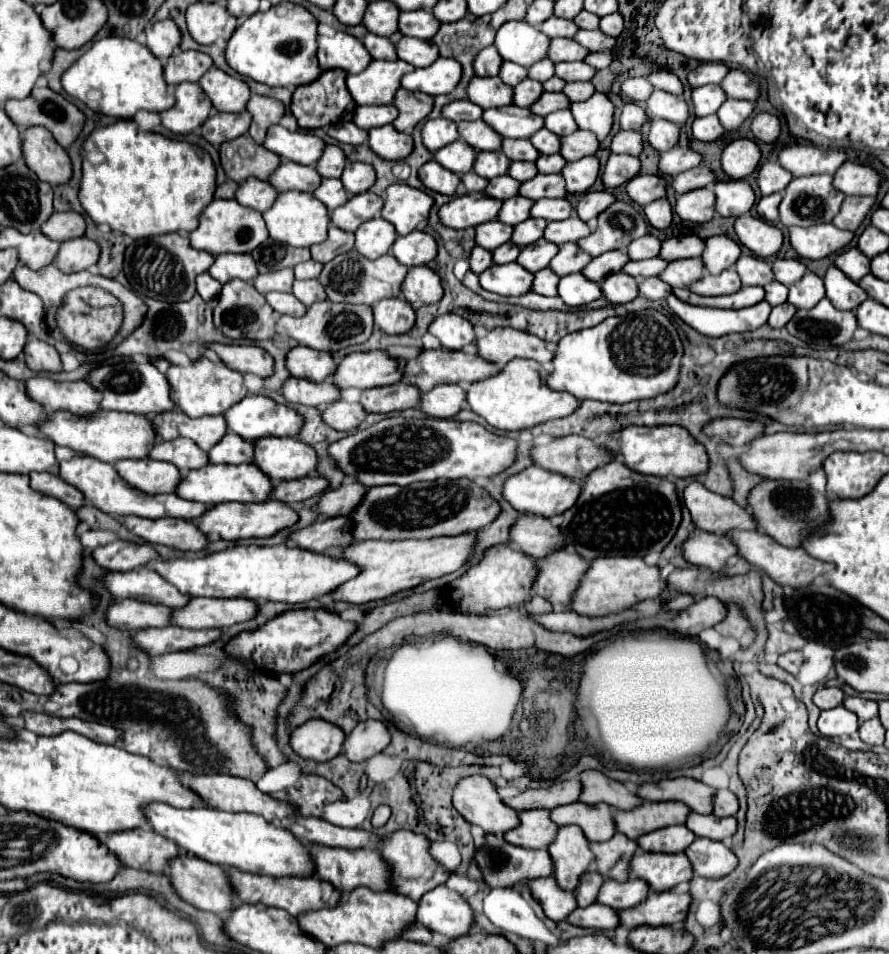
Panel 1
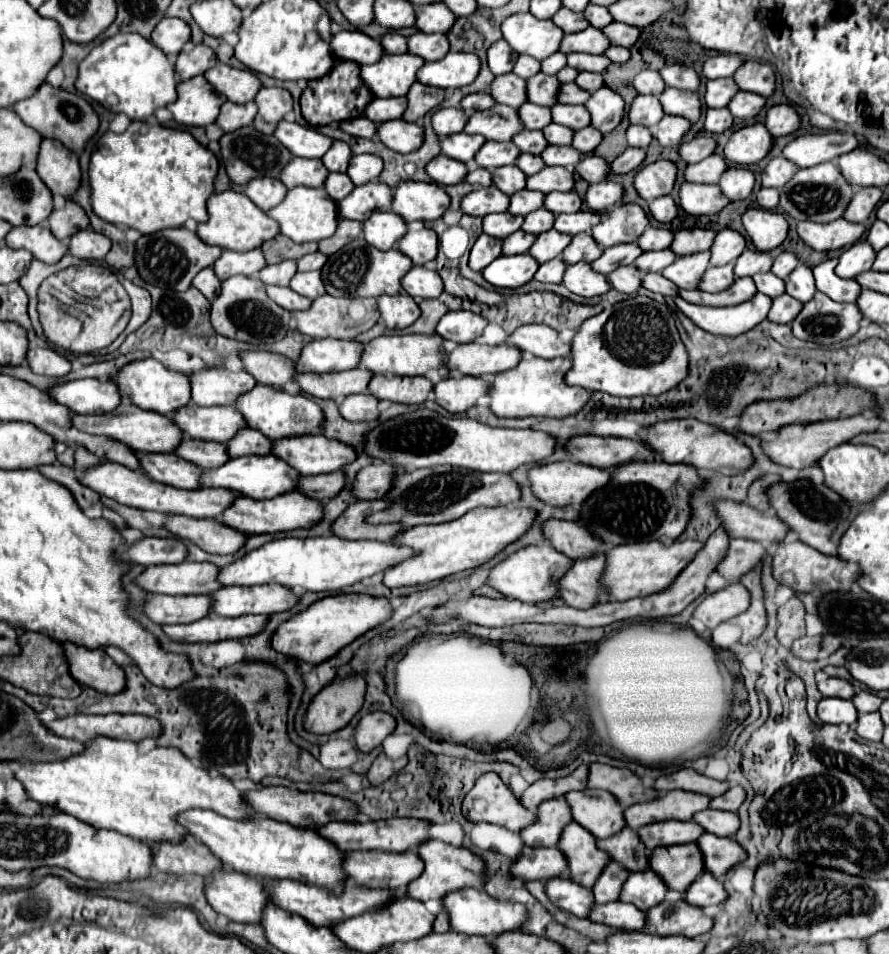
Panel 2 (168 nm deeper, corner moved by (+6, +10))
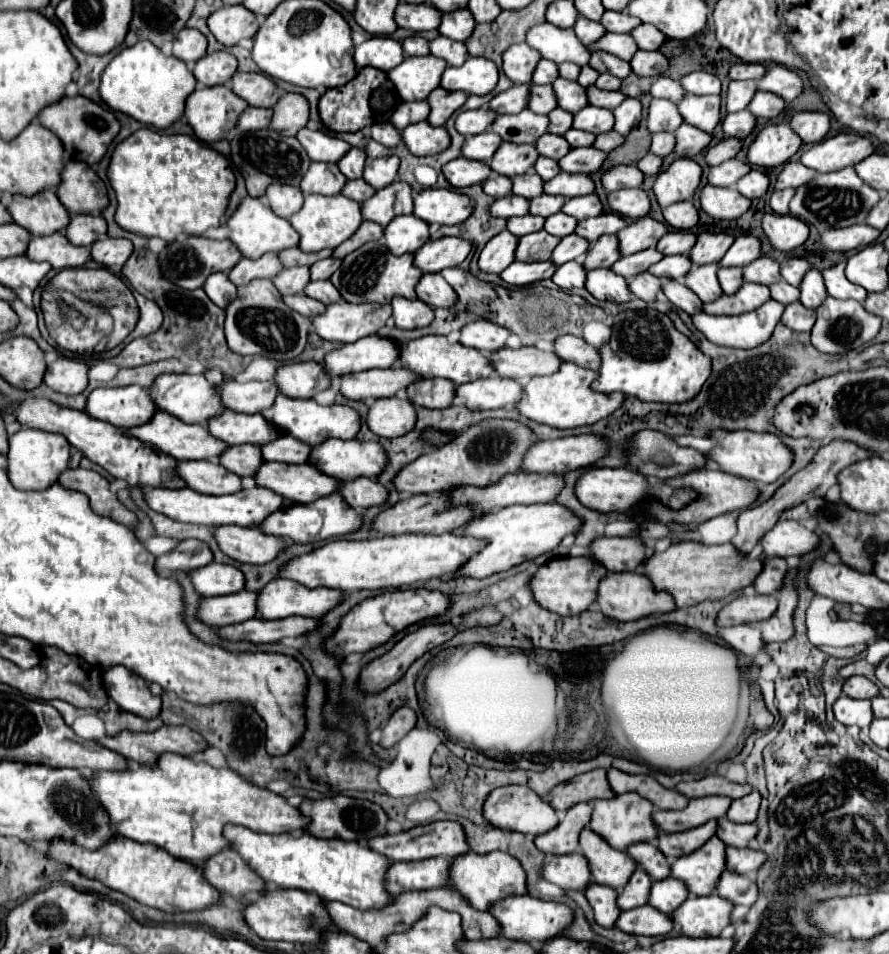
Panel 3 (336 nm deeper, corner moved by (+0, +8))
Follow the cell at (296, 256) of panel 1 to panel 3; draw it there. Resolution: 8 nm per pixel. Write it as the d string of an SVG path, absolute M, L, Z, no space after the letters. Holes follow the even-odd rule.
M293 247L293 249L287 249L287 251L281 251L279 253L279 259L285 267L297 267L297 265L307 265L311 267L315 261L319 259L325 259L325 257L331 257L333 251L325 249L325 251L317 251L317 253L305 253L301 251L299 247Z

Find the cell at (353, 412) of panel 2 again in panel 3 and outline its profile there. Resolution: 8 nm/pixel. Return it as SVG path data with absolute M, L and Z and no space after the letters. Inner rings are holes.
M403 395L377 399L367 415L369 429L381 437L407 435L409 431L413 431L415 423L417 423L417 409Z

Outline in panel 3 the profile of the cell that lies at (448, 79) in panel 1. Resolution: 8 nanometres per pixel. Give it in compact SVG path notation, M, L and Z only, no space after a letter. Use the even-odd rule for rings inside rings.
M469 57L461 67L447 67L441 87L449 91L465 91L467 95L487 95L499 81L499 69L489 59Z

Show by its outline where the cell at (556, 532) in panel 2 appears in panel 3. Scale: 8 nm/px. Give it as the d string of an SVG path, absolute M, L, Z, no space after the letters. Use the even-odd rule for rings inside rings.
M601 537L591 543L591 555L609 571L635 571L645 561L645 545L637 537Z

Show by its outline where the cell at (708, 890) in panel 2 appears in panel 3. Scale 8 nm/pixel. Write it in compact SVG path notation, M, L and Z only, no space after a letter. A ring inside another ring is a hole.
M723 871L719 883L717 883L717 893L731 903L737 905L747 905L751 907L757 901L757 883L749 875L737 875L731 871Z

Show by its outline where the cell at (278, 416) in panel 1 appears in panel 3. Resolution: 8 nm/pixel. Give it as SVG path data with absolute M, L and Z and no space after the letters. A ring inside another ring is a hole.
M277 395L273 407L263 411L263 417L273 423L277 429L309 443L309 445L321 445L325 439L339 437L339 439L355 439L357 431L361 429L361 415L347 405L331 405L321 407L313 399L291 399L287 395Z

